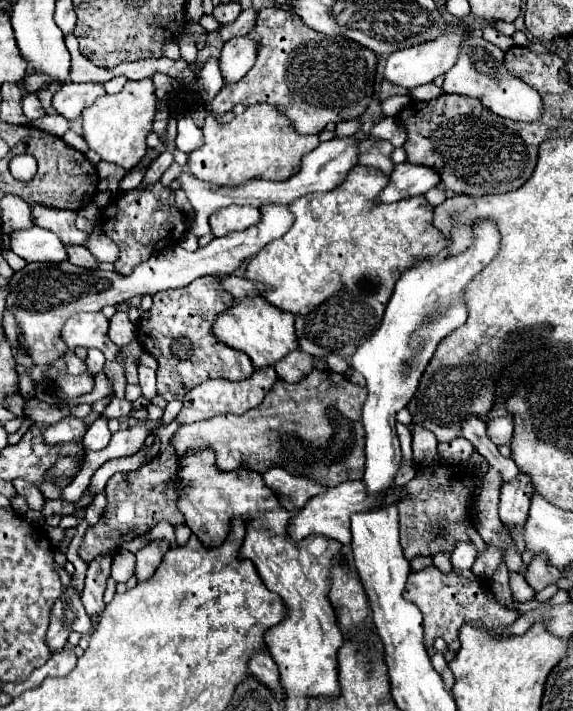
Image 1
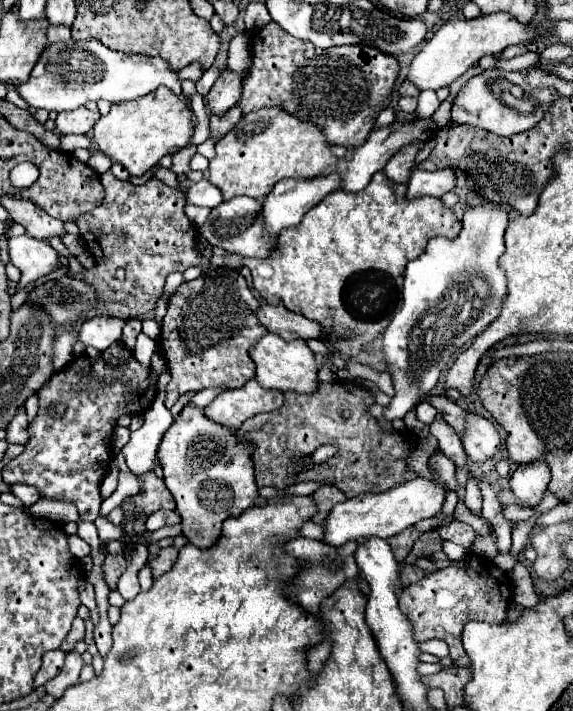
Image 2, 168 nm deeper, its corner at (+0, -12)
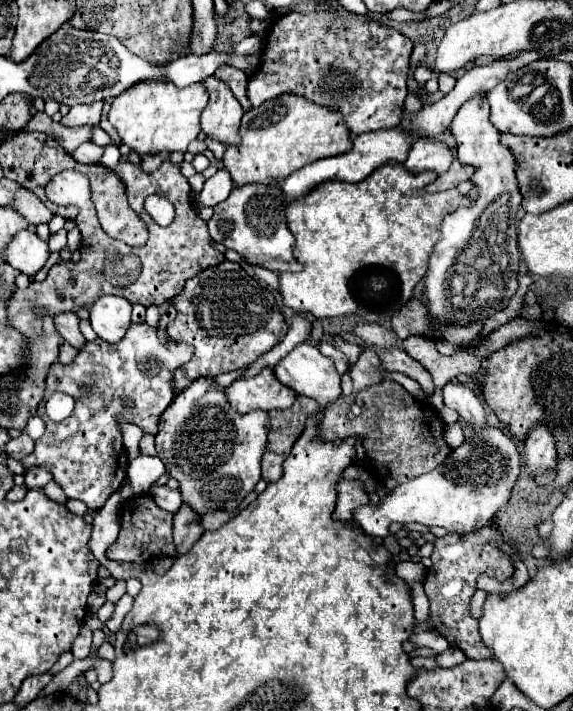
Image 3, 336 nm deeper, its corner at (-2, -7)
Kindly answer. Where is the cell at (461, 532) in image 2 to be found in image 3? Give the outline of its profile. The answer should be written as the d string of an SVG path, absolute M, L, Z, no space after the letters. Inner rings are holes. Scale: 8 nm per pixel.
M488 427L484 431L472 431L466 435L464 443L444 459L434 471L424 473L408 483L398 485L378 507L366 505L356 509L354 521L372 535L386 537L390 523L422 523L444 527L446 531L456 531L460 535L476 531L500 511L510 501L510 491L518 481L522 469L522 457L518 465L516 443L498 427Z

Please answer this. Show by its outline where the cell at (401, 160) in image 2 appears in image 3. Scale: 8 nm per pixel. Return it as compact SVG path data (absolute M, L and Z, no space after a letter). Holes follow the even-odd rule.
M418 139L404 161L404 167L412 173L420 171L436 171L444 173L454 159L452 147L442 143L440 139Z

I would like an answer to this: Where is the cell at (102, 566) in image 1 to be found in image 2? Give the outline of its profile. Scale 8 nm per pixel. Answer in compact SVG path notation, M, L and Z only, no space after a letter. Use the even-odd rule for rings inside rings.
M106 554L106 560L102 564L102 572L104 572L104 580L110 590L116 590L118 576L124 572L124 568L126 568L124 554Z

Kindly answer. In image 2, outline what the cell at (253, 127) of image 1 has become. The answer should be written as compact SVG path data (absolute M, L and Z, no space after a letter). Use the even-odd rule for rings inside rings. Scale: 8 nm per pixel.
M260 108L258 112L250 112L240 118L240 122L216 144L216 156L210 160L206 180L220 188L224 200L232 200L236 196L250 196L262 200L270 194L276 182L286 178L296 180L310 180L318 176L328 176L334 172L336 156L330 152L322 132L314 128L314 124L302 122L296 116L280 110L280 108Z

